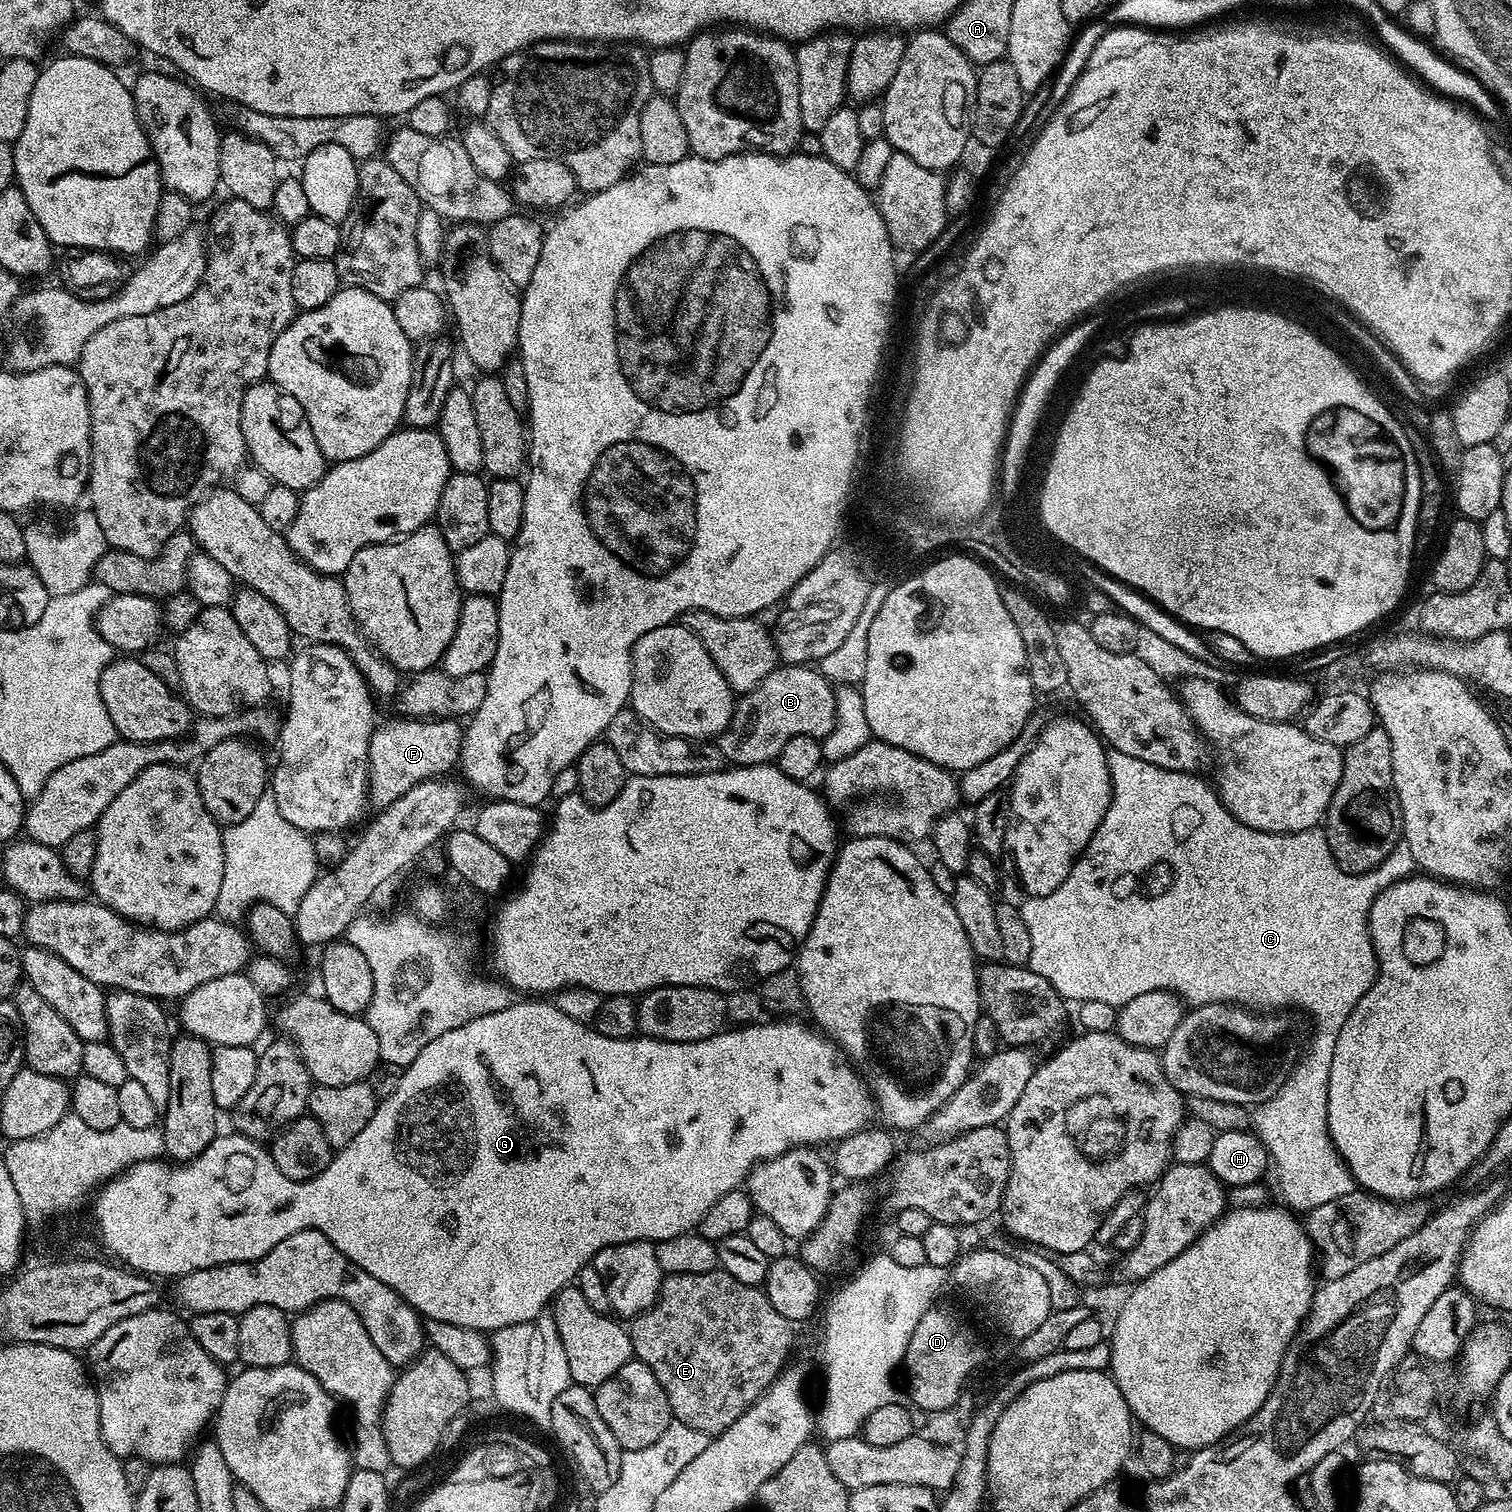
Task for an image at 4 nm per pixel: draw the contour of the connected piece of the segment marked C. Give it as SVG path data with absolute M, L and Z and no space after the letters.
M1114 751L1108 752L1108 769L1112 779L1112 801L1098 830L1084 847L1083 854L1077 858L1070 874L1066 874L1066 882L1062 882L1058 890L1045 896L1028 896L1025 904L1019 905L1022 918L1026 922L1026 930L1030 930L1030 958L1027 967L1046 979L1057 994L1068 1002L1093 999L1119 1006L1130 1002L1130 998L1138 998L1138 994L1146 994L1150 990L1166 990L1176 993L1188 1006L1238 1004L1249 1010L1301 1008L1304 1012L1312 1012L1312 1020L1316 1023L1316 1029L1312 1032L1312 1045L1301 1056L1299 1053L1298 1059L1291 1065L1283 1086L1269 1100L1263 1100L1261 1104L1255 1105L1250 1116L1250 1124L1266 1146L1274 1176L1276 1172L1280 1192L1284 1195L1283 1203L1291 1211L1307 1214L1318 1206L1323 1206L1328 1200L1342 1198L1342 1194L1357 1191L1356 1179L1338 1154L1328 1129L1330 1062L1334 1062L1334 1046L1338 1042L1338 1034L1346 1018L1350 1018L1362 994L1366 994L1366 990L1370 990L1370 986L1376 981L1376 955L1368 933L1368 911L1374 898L1383 888L1389 888L1396 880L1405 880L1417 871L1416 859L1414 854L1410 854L1410 846L1403 842L1396 844L1392 853L1372 872L1344 872L1332 856L1328 835L1324 833L1323 827L1317 826L1301 832L1254 830L1238 822L1238 818L1234 818L1234 814L1230 814L1230 810L1226 810L1226 806L1220 801L1215 787L1208 785L1207 788L1199 780L1199 775L1167 772L1165 768L1159 768L1150 762L1130 758L1130 754Z

